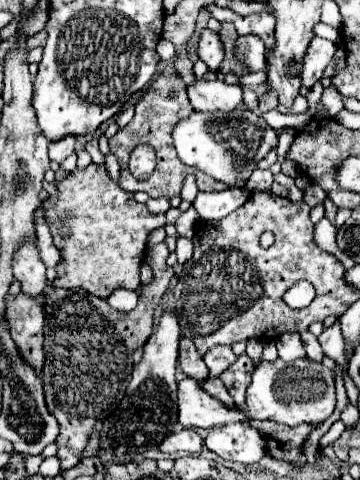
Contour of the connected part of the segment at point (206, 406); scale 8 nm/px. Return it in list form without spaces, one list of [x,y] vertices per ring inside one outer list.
[[[186,377],[178,381],[178,421],[182,427],[210,429],[244,419],[246,415],[238,407],[226,409],[220,401],[212,399],[194,379]]]

